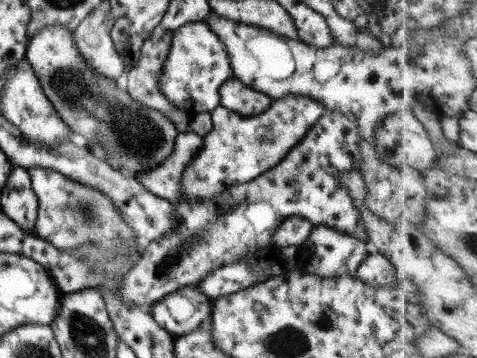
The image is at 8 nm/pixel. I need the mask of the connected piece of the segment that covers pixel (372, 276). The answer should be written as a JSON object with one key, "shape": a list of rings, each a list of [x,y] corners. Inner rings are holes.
{"shape":[[[372,248],[358,266],[355,277],[370,286],[384,286],[395,281],[396,271],[388,256]]]}

